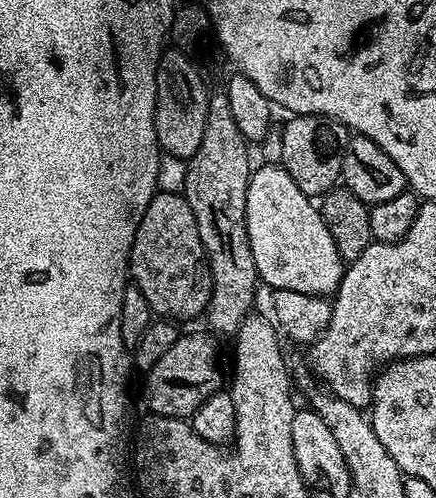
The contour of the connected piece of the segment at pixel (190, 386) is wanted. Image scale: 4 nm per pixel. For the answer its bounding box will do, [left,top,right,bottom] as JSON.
[145,334,221,417]

